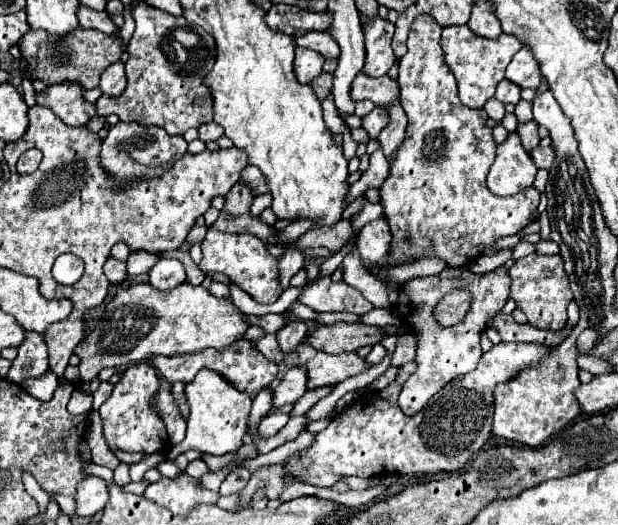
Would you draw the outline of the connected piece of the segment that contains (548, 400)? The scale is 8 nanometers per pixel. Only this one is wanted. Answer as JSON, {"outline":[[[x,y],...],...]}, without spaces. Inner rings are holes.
{"outline":[[[581,312],[579,314],[580,320],[573,328],[573,334],[565,338],[561,344],[557,344],[553,348],[553,354],[545,356],[537,364],[527,366],[525,370],[519,370],[509,382],[495,386],[493,390],[495,416],[493,416],[493,430],[491,430],[495,436],[537,448],[545,444],[553,432],[561,430],[565,424],[569,424],[573,418],[581,414],[577,400],[573,398],[573,390],[581,384],[577,378],[579,368],[575,362],[577,358],[575,340],[588,324],[587,316],[583,316]]]}

